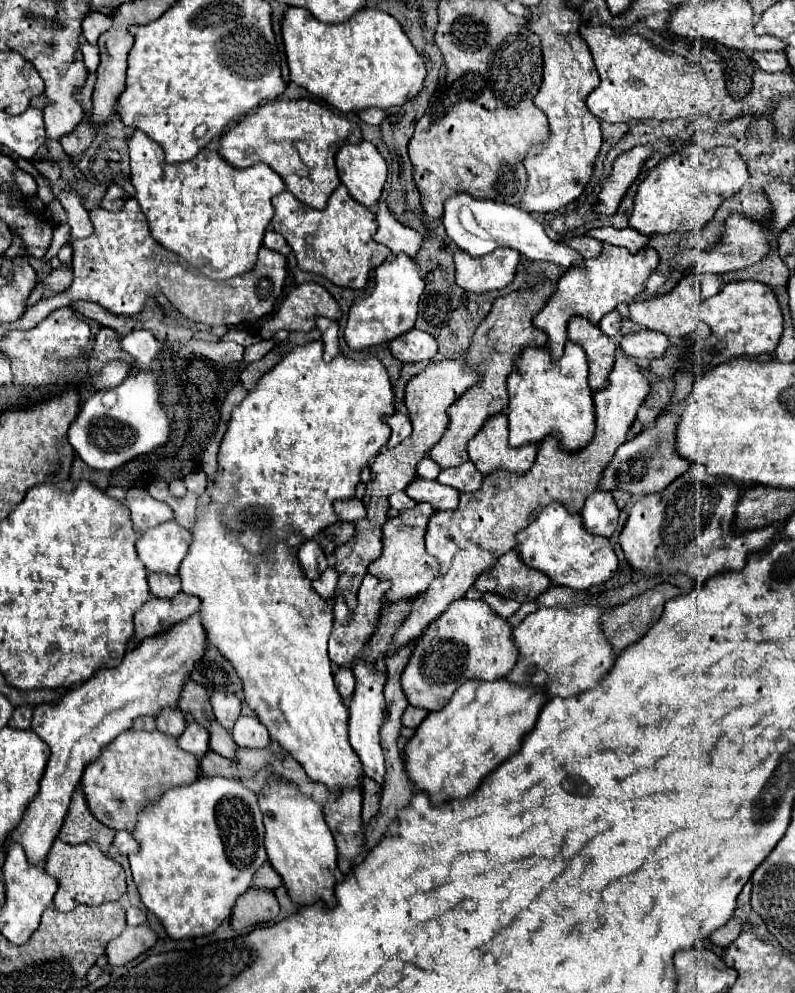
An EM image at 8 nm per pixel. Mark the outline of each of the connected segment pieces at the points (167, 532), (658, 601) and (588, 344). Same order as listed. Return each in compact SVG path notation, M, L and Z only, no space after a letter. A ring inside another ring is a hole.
M165 521L137 539L137 553L149 571L177 573L189 545L191 533L177 525L177 521Z
M661 583L633 599L629 599L623 605L617 605L615 611L605 613L603 619L603 629L609 641L617 651L627 649L629 645L637 643L653 623L663 613L663 605L681 595L681 589L671 585L671 583Z
M573 317L569 321L567 337L571 343L577 343L579 347L583 347L587 355L589 387L593 391L607 387L617 345L607 335L603 335L597 325L591 325L583 317Z

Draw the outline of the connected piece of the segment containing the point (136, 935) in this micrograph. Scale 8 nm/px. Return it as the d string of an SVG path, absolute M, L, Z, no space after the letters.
M149 925L139 927L127 927L119 937L111 939L107 943L107 959L111 967L125 965L145 953L149 947L153 947L157 941L157 935L149 929Z

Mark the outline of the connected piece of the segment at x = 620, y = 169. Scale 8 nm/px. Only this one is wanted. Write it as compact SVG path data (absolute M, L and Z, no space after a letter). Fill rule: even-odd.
M639 145L629 149L627 153L621 153L611 169L611 175L599 193L599 199L595 203L595 213L597 215L615 215L621 199L625 197L627 189L633 185L637 179L643 163L653 155L651 145Z

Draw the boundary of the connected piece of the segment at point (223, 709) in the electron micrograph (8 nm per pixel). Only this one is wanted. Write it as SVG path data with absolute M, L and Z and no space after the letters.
M215 691L211 695L211 705L213 705L213 713L215 719L227 729L231 731L231 727L235 725L239 713L241 713L241 701L237 699L237 695L227 693L227 691Z

